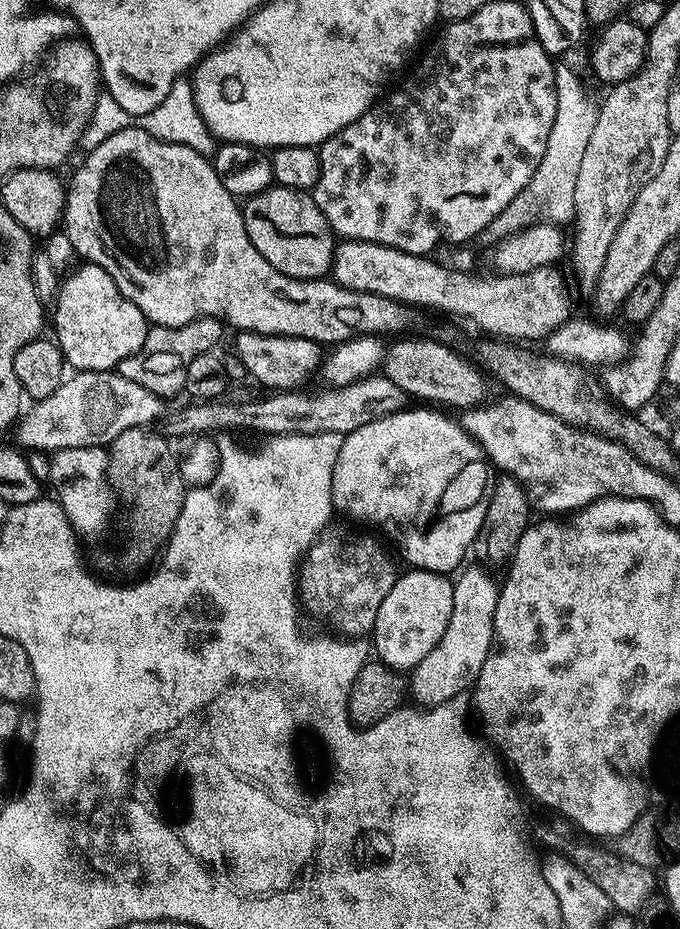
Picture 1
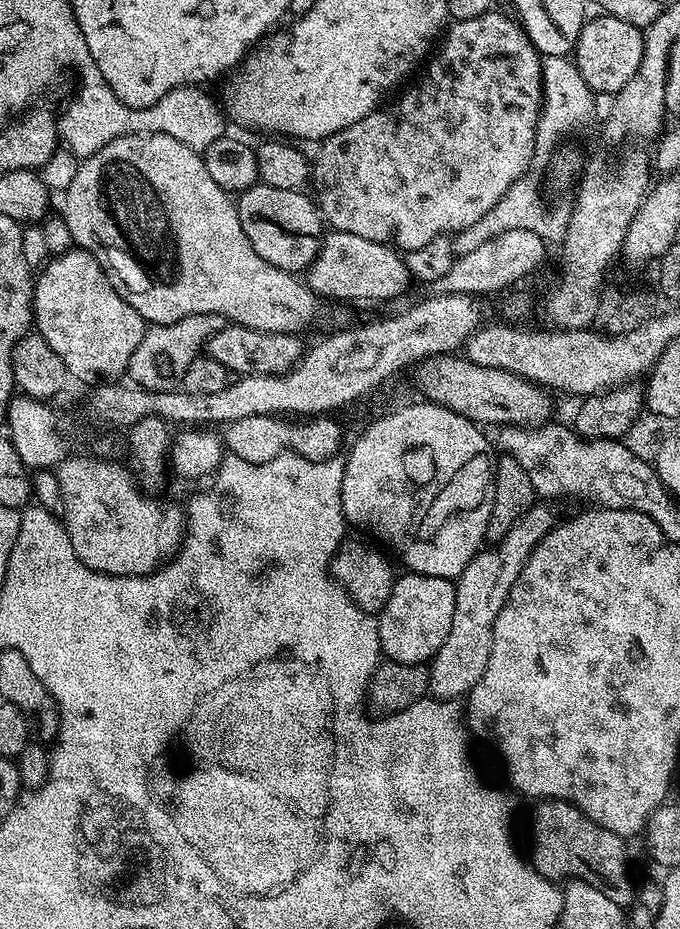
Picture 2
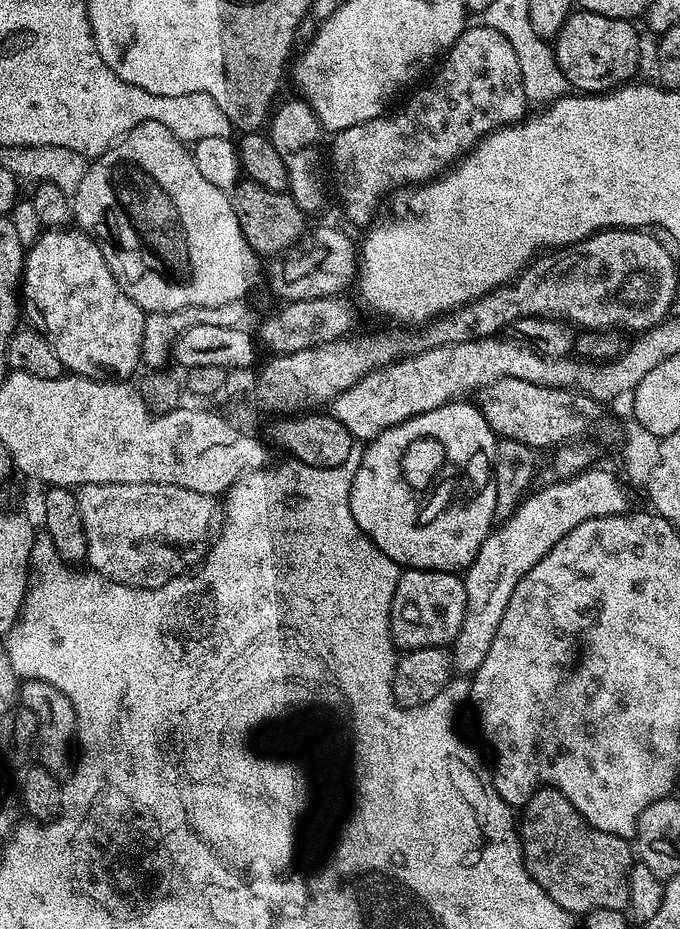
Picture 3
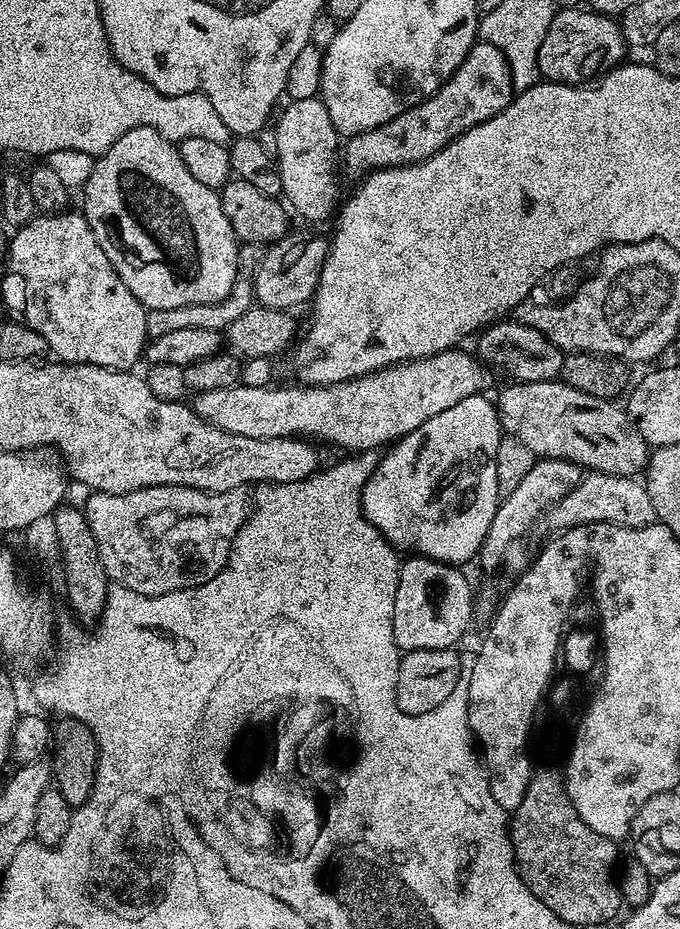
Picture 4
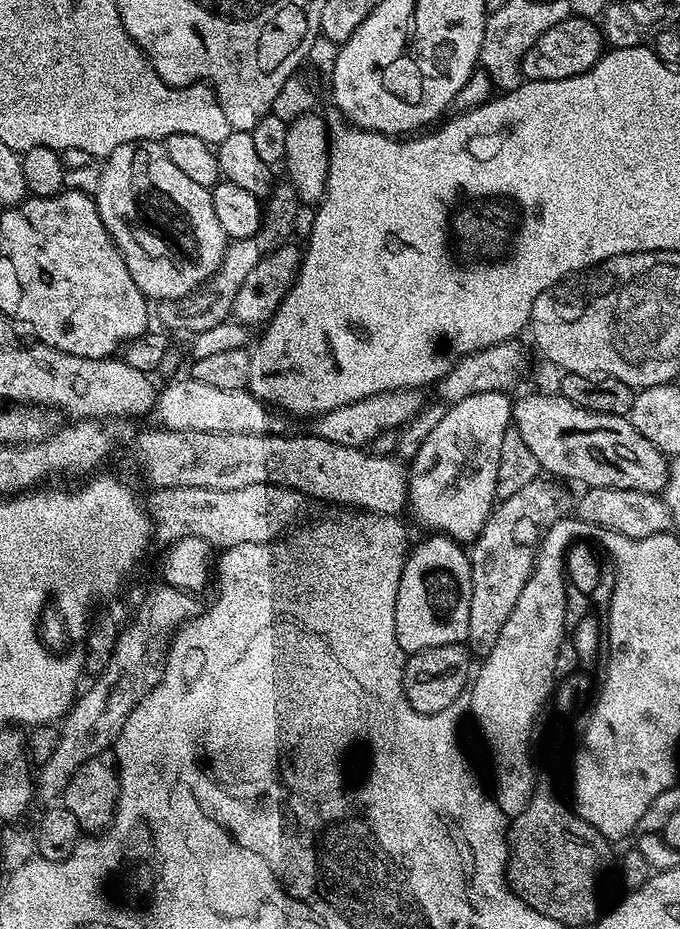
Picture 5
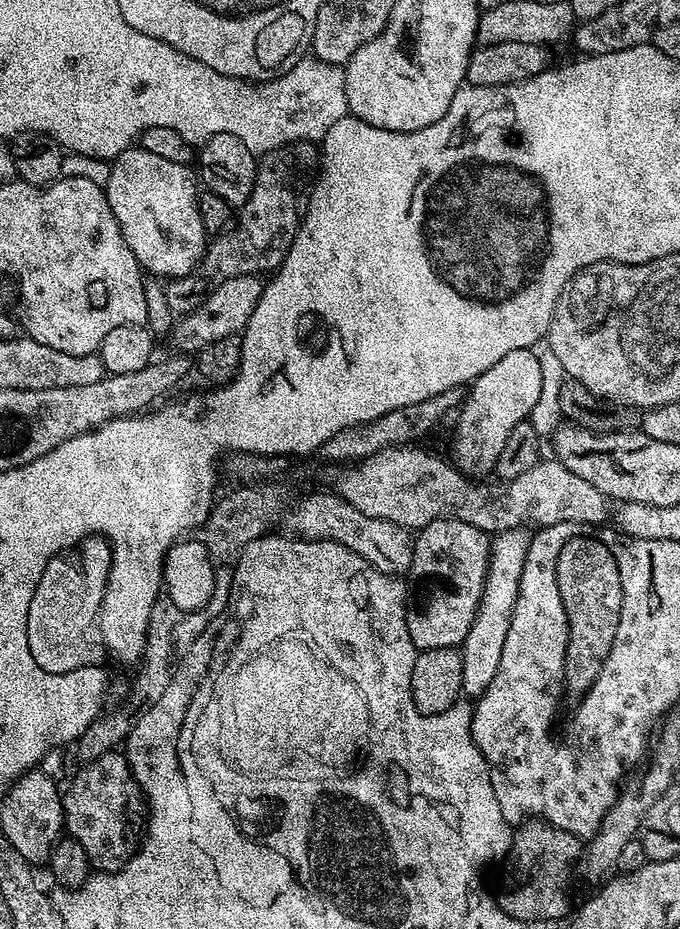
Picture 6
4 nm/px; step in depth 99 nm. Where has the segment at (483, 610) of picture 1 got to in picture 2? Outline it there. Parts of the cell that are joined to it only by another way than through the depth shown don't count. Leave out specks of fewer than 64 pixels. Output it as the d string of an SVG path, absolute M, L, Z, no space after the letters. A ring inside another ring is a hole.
M544 502L533 504L502 539L491 546L481 547L466 566L466 570L462 570L462 574L456 577L454 622L450 622L450 634L446 634L446 642L442 642L428 668L428 686L433 697L441 700L467 697L478 678L482 678L486 662L490 662L498 610L502 610L536 543L554 527L552 512L547 507L551 508Z

